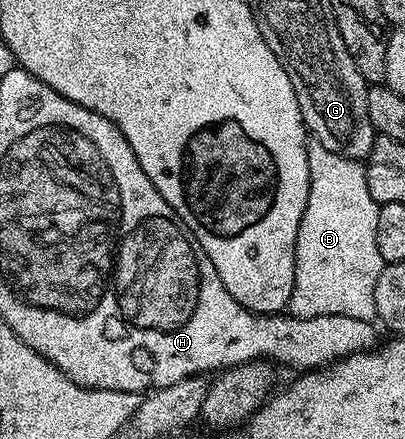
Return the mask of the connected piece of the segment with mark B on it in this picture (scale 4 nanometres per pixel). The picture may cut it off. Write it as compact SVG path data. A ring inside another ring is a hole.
M312 142L308 146L310 162L310 194L306 198L306 210L298 226L296 243L296 269L294 290L287 311L298 317L318 318L330 314L346 314L346 318L376 320L374 286L378 286L378 274L382 274L385 263L378 254L378 210L380 205L366 186L366 170L359 160L351 160L342 154L326 150L326 146Z

